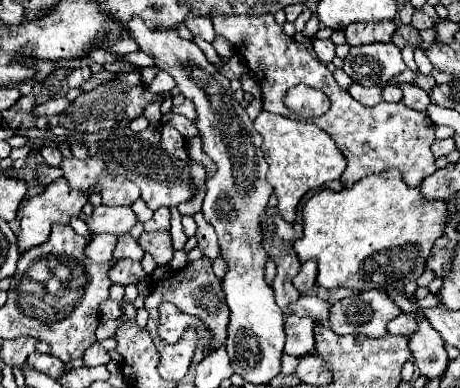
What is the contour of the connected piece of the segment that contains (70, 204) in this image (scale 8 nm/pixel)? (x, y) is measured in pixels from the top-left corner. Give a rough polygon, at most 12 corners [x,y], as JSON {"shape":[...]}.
{"shape":[[57,179],[23,205],[19,253],[49,239],[53,223],[69,223],[89,193]]}

